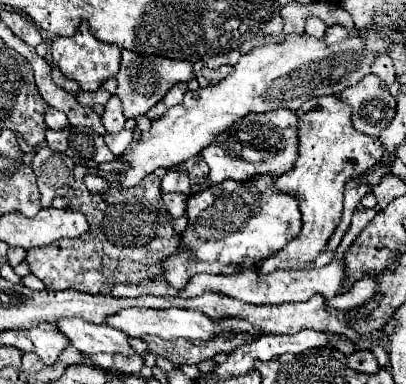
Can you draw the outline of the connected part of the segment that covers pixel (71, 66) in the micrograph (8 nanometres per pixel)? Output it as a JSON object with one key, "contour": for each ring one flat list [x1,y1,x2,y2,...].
{"contour":[[82,22,78,26,78,30,74,32,74,36,62,38,56,36,52,40,52,48,50,48,52,60,54,64,62,70,62,74,70,80,76,80,80,84,82,90,98,90,108,78,114,78,118,74,118,64,120,64,120,48,114,44,104,44,100,40,96,40,88,28,86,22]]}

